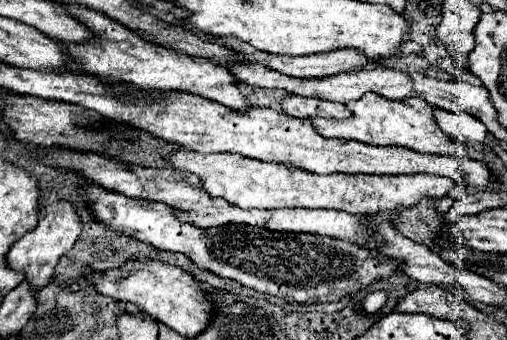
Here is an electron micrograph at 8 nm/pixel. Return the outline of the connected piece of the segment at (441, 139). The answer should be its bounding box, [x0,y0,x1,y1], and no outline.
[312,93,460,155]

